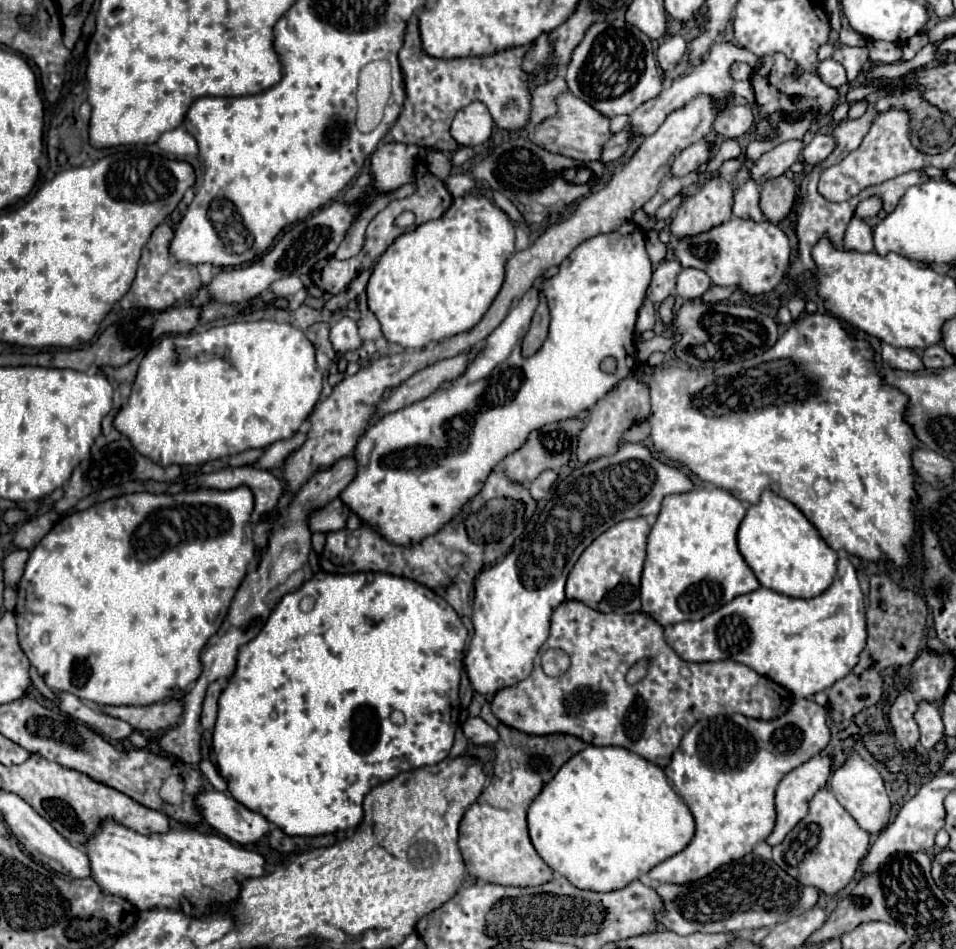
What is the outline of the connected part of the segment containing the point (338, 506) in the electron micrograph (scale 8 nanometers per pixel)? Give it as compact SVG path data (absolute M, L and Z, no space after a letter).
M331 500L325 508L315 508L309 518L307 518L307 524L309 524L309 530L315 534L315 532L333 532L333 530L341 530L345 526L345 520L349 516L349 508L339 500Z

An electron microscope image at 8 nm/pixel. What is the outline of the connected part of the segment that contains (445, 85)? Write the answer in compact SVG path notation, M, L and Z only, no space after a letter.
M413 16L407 24L407 34L405 34L405 44L399 50L399 62L401 62L401 70L405 76L405 106L401 116L397 118L395 126L387 132L387 136L383 138L383 142L403 142L403 144L417 144L417 146L425 146L425 148L433 148L433 150L441 150L445 154L455 154L459 144L451 138L449 134L449 126L455 118L455 114L465 108L469 102L483 102L491 116L493 122L499 130L509 130L509 132L517 132L519 128L515 128L515 108L519 108L517 102L517 92L519 86L531 86L531 80L535 80L537 70L533 72L525 72L523 70L523 60L529 54L529 50L533 48L533 44L529 46L519 46L519 48L511 48L511 50L503 50L491 56L475 56L475 58L453 58L453 60L439 60L429 56L427 52L423 52L421 48L421 36L419 36L419 26L417 26L417 16Z

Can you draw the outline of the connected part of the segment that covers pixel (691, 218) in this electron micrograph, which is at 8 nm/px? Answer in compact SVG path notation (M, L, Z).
M717 176L703 184L703 188L689 196L677 214L671 218L669 230L675 238L697 236L699 232L707 232L719 224L731 220L733 206L733 188L731 184Z

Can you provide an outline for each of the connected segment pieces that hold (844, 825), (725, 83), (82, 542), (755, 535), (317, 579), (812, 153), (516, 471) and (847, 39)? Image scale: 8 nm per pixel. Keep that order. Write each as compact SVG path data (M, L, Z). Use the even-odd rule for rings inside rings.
M821 788L809 802L809 814L785 836L781 844L773 846L773 860L801 884L813 886L825 896L833 896L853 880L867 850L869 834L859 828L831 790Z
M717 42L717 44L713 44L701 64L691 66L685 74L681 74L681 76L675 78L671 84L667 84L667 86L663 88L663 92L661 92L657 98L647 100L647 102L641 104L635 112L629 114L635 132L637 132L637 134L645 134L645 136L653 134L653 132L663 124L663 120L665 120L671 112L675 112L675 110L687 106L687 104L689 104L693 98L697 98L697 96L711 96L713 100L721 100L721 98L725 98L725 96L743 96L747 102L753 102L755 96L753 96L751 84L737 82L737 80L733 80L731 74L729 74L731 64L735 64L735 62L747 62L747 64L751 64L753 68L759 64L755 54L747 52L745 48L741 48L741 46L733 44L733 42Z
M239 486L231 490L197 488L177 494L125 494L61 518L33 548L25 566L25 574L17 586L15 616L19 628L19 644L27 654L31 666L37 668L39 676L49 688L57 692L71 692L81 700L97 702L103 706L147 706L169 698L173 690L185 690L187 684L199 678L199 652L203 650L205 642L219 630L219 624L225 620L227 608L231 606L231 600L247 574L247 564L253 560L255 542L251 512L253 492L247 486Z
M765 490L761 500L749 506L737 534L739 552L755 572L761 586L793 598L815 598L825 592L835 576L837 554L831 550L815 526L797 506L773 490Z
M319 572L307 580L297 592L287 594L273 614L269 616L263 630L237 654L237 670L233 680L227 684L219 698L219 716L213 730L213 752L217 758L219 774L227 780L231 796L241 802L245 808L259 812L269 822L279 826L289 836L319 836L331 834L337 830L355 828L363 818L363 796L367 788L373 788L381 782L395 778L399 772L439 764L449 756L453 746L453 736L459 722L459 680L461 680L461 654L467 642L467 628L463 626L457 612L431 588L417 584L407 578L389 576L383 572L359 572L359 574L327 574ZM305 596L315 598L311 612L299 610L299 600ZM393 710L405 714L405 724L395 726L389 720Z
M815 134L815 138L803 148L801 160L807 166L815 166L823 162L829 156L829 152L833 152L833 148L835 148L835 138L831 134Z
M571 418L571 420L565 420L565 422L557 422L557 424L547 424L543 426L541 430L535 430L529 434L527 442L523 448L515 450L513 454L509 454L505 460L503 460L503 466L505 466L505 474L513 480L513 482L519 482L519 484L531 484L543 470L559 470L561 466L565 466L569 460L571 460L571 454L575 450L575 444L579 440L579 432L583 430L583 420L579 418Z
M842 29L839 33L840 41L849 46L862 46L866 39L854 30Z

